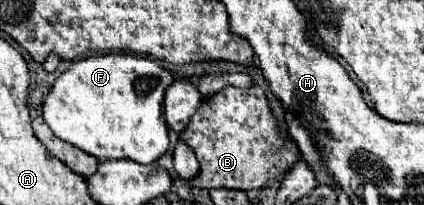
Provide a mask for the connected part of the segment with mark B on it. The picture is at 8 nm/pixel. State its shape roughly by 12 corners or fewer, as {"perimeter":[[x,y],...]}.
{"perimeter":[[258,85],[204,97],[188,185],[262,189],[298,159]]}

